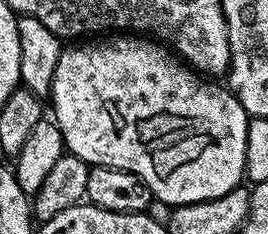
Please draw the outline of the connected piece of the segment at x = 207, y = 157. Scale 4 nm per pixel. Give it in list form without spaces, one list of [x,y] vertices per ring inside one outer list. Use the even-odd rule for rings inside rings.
[[[113,34],[108,37],[109,44],[85,44],[89,42],[81,42],[81,44],[77,48],[77,52],[69,52],[69,50],[62,51],[61,61],[55,66],[55,78],[53,79],[53,90],[51,93],[51,101],[53,100],[53,113],[51,113],[52,119],[56,121],[56,123],[61,125],[61,133],[63,134],[63,138],[67,141],[67,148],[70,153],[74,156],[82,157],[86,164],[90,167],[100,167],[100,168],[119,168],[123,170],[127,170],[129,173],[135,174],[140,178],[141,181],[150,190],[150,193],[162,200],[163,202],[167,202],[171,208],[177,207],[179,205],[185,204],[194,204],[195,202],[201,201],[210,201],[211,198],[219,198],[223,197],[225,194],[229,193],[231,190],[240,187],[242,180],[245,176],[245,166],[246,166],[246,136],[247,136],[247,126],[249,125],[249,117],[246,114],[246,111],[243,110],[243,106],[238,102],[238,99],[235,98],[232,92],[225,87],[224,85],[217,85],[217,82],[209,81],[204,77],[201,77],[194,69],[190,67],[183,66],[182,61],[180,59],[175,58],[174,53],[172,51],[167,50],[166,45],[161,42],[149,42],[153,44],[133,44],[134,37],[129,34]]]

